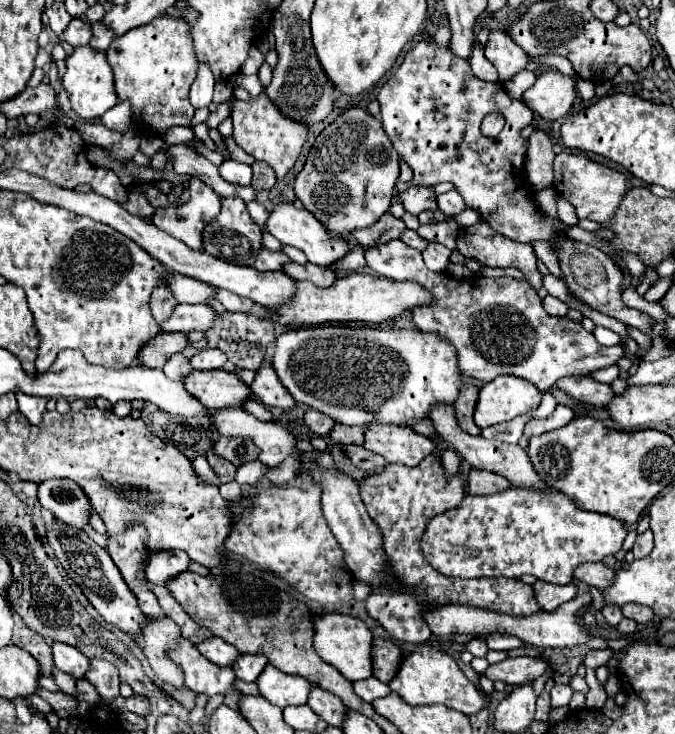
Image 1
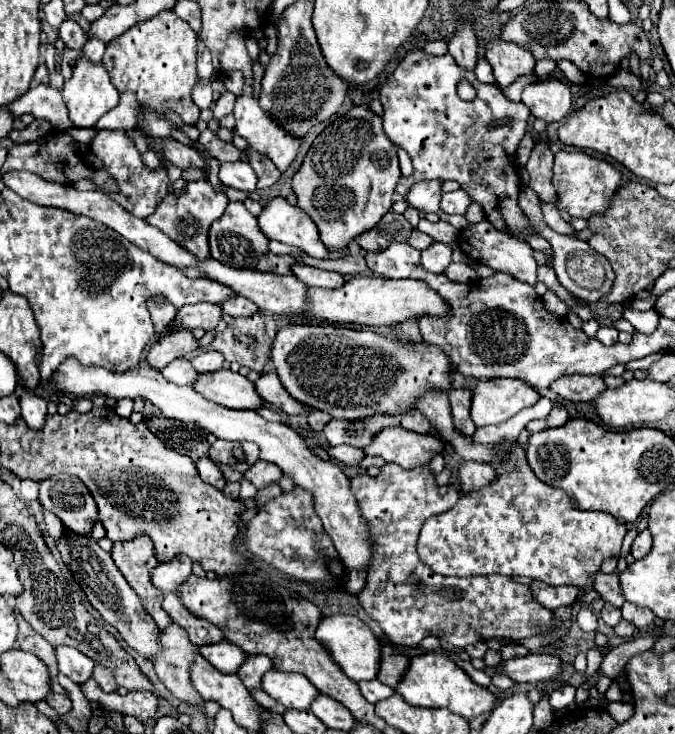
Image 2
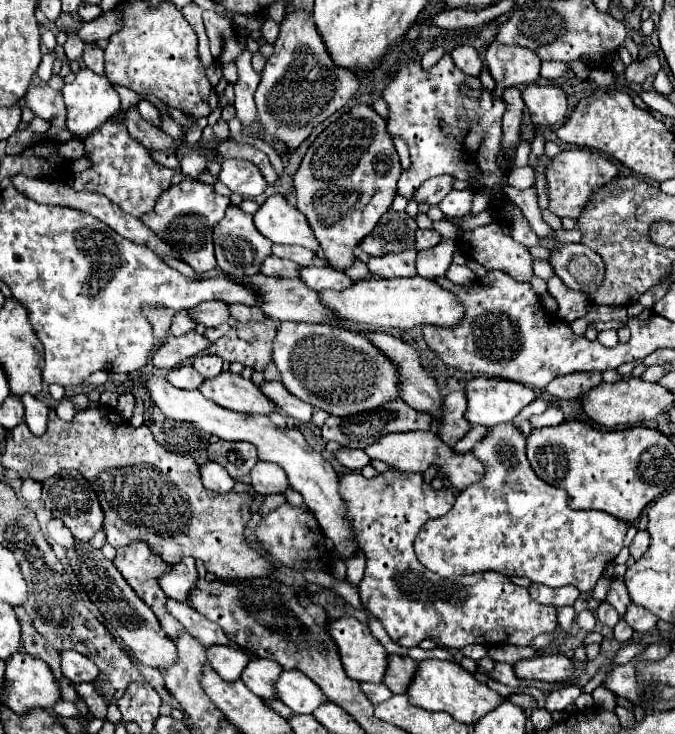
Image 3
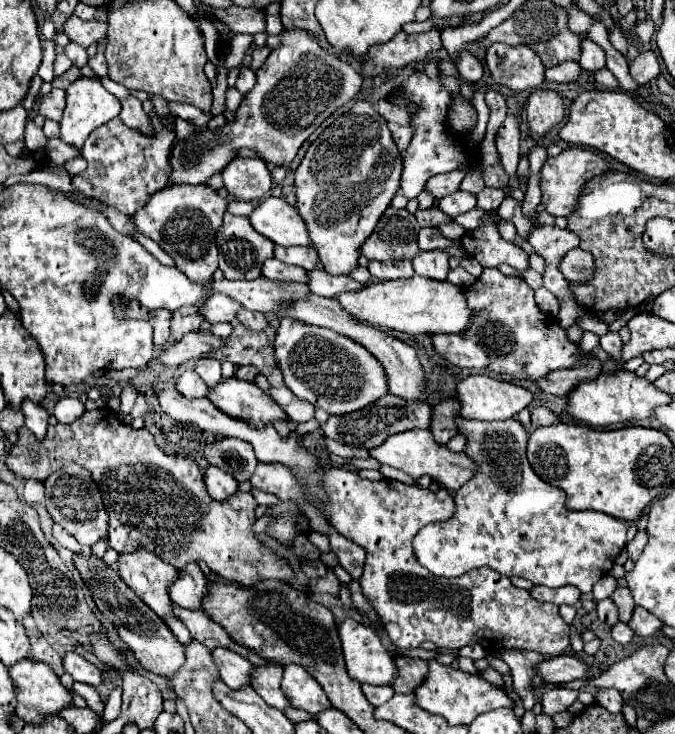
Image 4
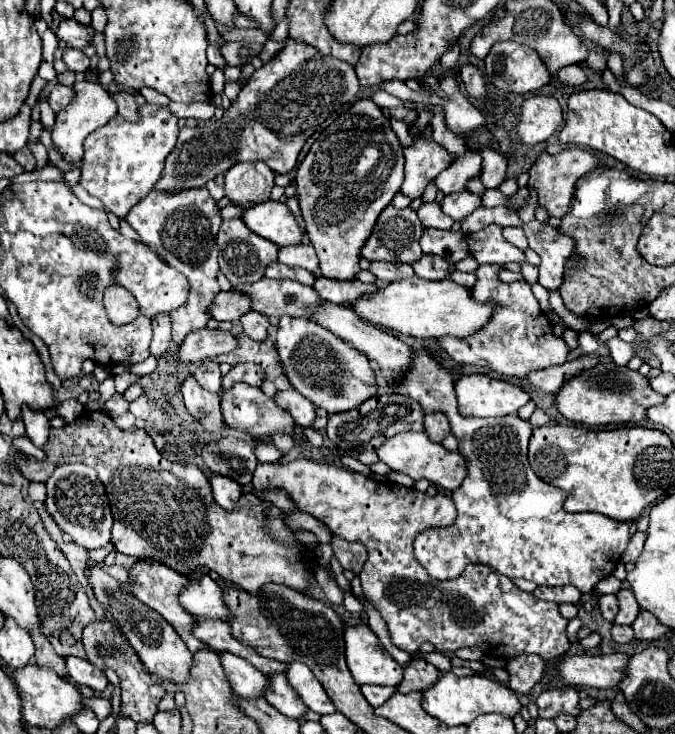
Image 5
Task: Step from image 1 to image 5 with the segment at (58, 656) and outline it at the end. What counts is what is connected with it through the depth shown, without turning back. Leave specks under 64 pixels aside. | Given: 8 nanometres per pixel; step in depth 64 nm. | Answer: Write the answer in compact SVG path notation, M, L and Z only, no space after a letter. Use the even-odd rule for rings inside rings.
M68 656L66 658L66 668L68 668L68 674L72 676L72 680L80 686L88 686L92 688L96 694L104 692L106 686L108 686L108 678L106 674L96 668L94 664L90 664L88 660L84 658L76 658L76 656Z

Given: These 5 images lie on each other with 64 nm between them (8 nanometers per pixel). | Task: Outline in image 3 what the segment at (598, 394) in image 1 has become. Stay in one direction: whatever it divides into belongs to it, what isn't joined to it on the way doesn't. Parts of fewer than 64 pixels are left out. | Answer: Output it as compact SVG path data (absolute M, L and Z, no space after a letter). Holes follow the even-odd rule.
M572 372L568 376L556 376L546 386L546 392L560 400L574 400L580 398L592 386L598 386L600 382L602 382L600 372Z

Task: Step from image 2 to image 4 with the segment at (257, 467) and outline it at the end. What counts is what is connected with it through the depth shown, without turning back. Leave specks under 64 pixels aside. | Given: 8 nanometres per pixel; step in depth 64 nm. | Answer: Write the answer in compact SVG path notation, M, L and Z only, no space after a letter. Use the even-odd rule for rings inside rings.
M258 464L250 478L250 484L258 490L276 494L280 500L306 500L310 506L324 514L324 518L338 534L360 544L366 550L366 564L364 574L360 578L360 586L364 596L384 622L384 628L396 648L410 650L418 648L424 640L430 640L442 652L460 650L468 644L482 644L482 648L490 654L496 654L500 650L534 650L540 652L544 658L552 658L564 654L564 650L570 646L568 624L560 618L558 606L534 600L530 592L516 588L514 584L510 584L510 578L502 576L500 572L492 572L492 568L474 568L472 572L466 572L458 578L436 578L424 566L418 564L412 552L412 538L426 524L432 524L436 520L450 520L450 516L454 516L456 512L452 494L446 488L430 492L418 486L406 486L402 482L372 482L360 478L356 470L324 468L320 486L326 492L326 498L312 500L312 496L304 488L304 482L284 464Z

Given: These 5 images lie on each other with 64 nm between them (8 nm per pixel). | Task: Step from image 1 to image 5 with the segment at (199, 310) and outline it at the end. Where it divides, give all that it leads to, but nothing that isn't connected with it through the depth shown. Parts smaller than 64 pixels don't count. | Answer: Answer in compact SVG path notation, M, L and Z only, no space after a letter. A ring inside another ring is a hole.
M230 290L230 292L220 292L214 298L208 312L218 322L222 322L222 320L238 320L240 316L244 316L244 312L250 312L250 306L252 304L248 304L248 300L244 300L244 296Z

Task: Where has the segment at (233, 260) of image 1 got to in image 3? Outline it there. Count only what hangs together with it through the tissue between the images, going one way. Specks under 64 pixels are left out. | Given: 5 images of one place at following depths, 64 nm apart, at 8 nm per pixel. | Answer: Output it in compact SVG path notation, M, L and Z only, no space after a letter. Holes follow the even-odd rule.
M232 204L226 210L226 216L214 228L214 248L216 248L218 268L226 276L230 276L230 278L236 278L236 276L254 276L256 272L260 272L260 264L264 262L264 258L272 254L270 252L272 250L272 242L266 236L260 236L260 232L256 232L252 216L240 212Z

